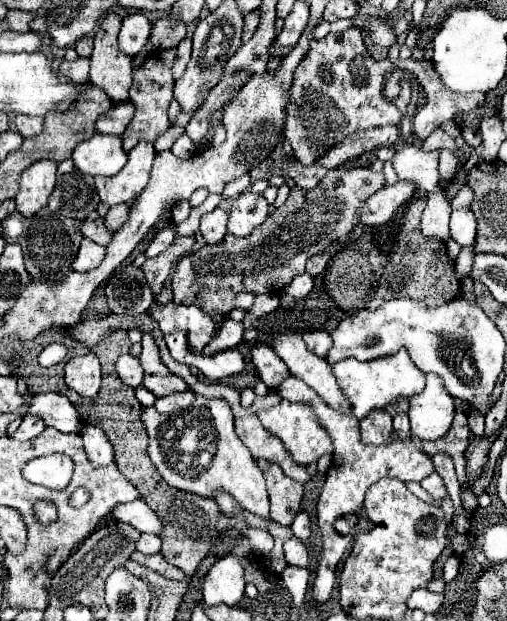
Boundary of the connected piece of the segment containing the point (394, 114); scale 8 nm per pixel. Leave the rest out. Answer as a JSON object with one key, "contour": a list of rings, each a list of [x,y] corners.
{"contour":[[[350,27],[344,33],[330,33],[324,39],[312,41],[308,57],[304,57],[304,63],[300,63],[300,69],[296,69],[296,79],[292,83],[292,105],[288,107],[288,119],[284,125],[284,135],[292,143],[294,157],[300,163],[310,165],[354,131],[380,125],[398,125],[402,113],[382,93],[384,81],[394,69],[408,71],[418,81],[438,81],[438,127],[484,103],[484,93],[454,95],[452,91],[444,89],[430,61],[376,61],[364,45],[362,31],[358,27]]]}

